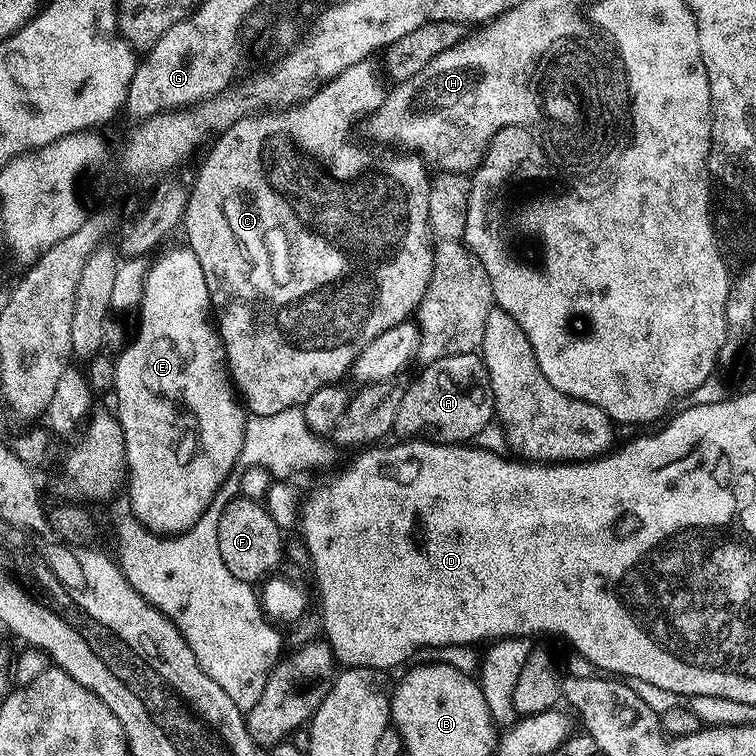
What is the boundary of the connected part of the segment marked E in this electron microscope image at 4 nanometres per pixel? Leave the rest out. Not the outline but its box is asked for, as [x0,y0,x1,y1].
[114,247,246,534]

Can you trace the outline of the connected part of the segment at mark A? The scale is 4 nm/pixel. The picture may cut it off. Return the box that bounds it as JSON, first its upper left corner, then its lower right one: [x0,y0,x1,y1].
[394,354,496,444]

